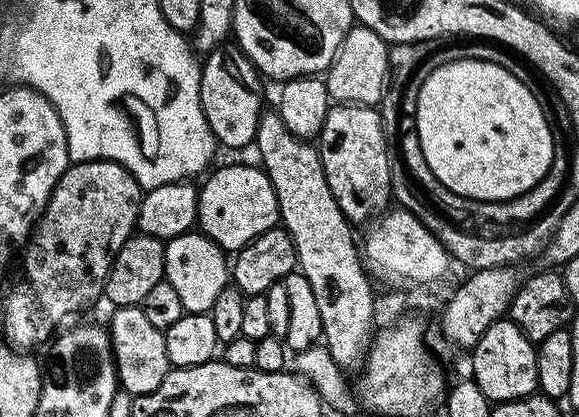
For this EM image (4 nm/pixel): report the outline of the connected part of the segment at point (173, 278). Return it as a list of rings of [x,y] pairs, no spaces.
[[[201,232],[181,234],[166,242],[164,272],[164,280],[176,288],[187,314],[210,314],[217,296],[232,278],[227,251]]]

